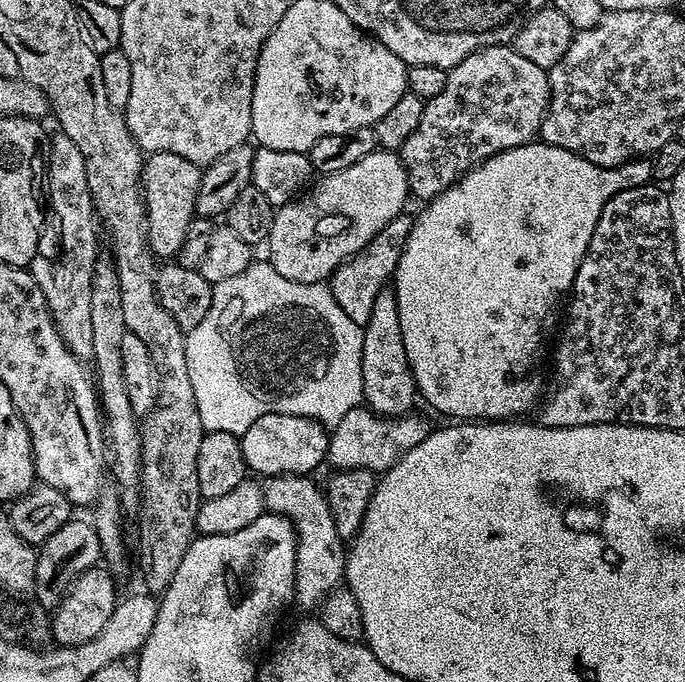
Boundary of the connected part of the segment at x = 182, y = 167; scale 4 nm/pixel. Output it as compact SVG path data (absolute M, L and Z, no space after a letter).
M154 152L145 159L144 169L140 175L140 188L144 191L144 211L148 218L148 245L152 247L152 255L156 258L172 258L177 255L186 240L187 227L196 216L196 203L200 189L201 165L190 162L186 158L178 158L178 154Z

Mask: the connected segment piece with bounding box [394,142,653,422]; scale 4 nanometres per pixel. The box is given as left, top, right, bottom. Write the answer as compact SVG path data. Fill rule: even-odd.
M543 142L523 144L505 152L489 156L480 161L469 172L464 173L451 188L434 197L423 205L424 208L412 221L412 229L406 238L400 261L394 275L394 291L398 302L398 318L402 322L402 342L406 342L408 369L416 380L416 391L436 412L444 416L453 416L456 422L508 422L520 418L523 412L537 407L542 396L542 376L536 367L540 364L540 355L544 352L544 339L548 336L548 327L556 316L556 307L563 296L572 290L572 283L578 274L581 258L590 246L594 226L602 214L602 206L623 188L633 188L649 183L653 179L653 161L648 158L633 158L619 168L603 168L594 162L586 162L570 150L550 146Z

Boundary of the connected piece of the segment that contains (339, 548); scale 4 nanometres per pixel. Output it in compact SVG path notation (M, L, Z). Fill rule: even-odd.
M304 474L270 476L263 481L264 507L269 513L284 516L296 530L295 607L319 609L324 599L341 587L344 578L346 544L334 530L334 518L328 509L328 497Z

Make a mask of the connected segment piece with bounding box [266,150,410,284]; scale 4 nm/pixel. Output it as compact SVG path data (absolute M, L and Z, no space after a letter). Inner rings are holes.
M377 150L366 154L366 158L354 162L354 166L346 166L346 170L321 175L307 189L306 194L275 209L266 241L267 263L272 264L274 270L282 274L282 278L290 278L294 282L318 284L327 281L340 264L351 260L356 253L367 247L387 223L405 211L404 203L407 200L410 200L408 175L399 155L392 150Z

